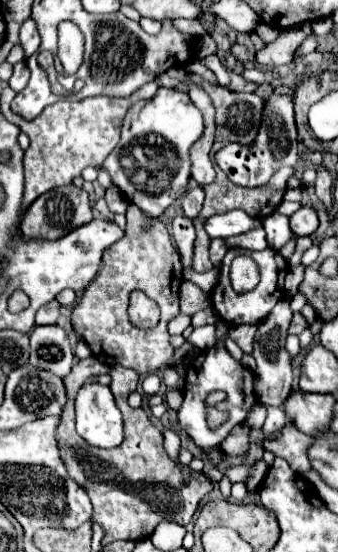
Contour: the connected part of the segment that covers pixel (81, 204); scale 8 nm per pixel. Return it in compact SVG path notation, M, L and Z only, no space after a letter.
M66 185L66 187L58 187L52 189L44 195L40 195L26 211L24 221L20 225L22 231L22 239L60 239L64 235L68 235L70 231L74 231L76 227L82 227L86 223L92 221L92 209L90 209L90 201L88 201L88 193L82 187L76 185Z

